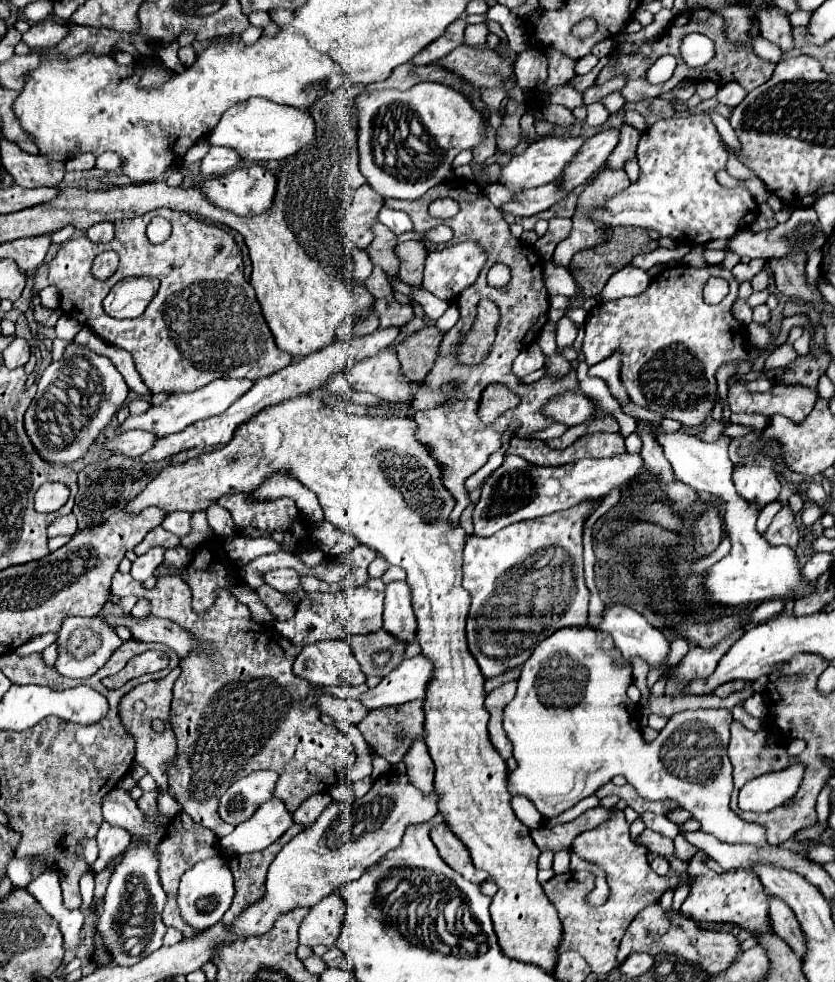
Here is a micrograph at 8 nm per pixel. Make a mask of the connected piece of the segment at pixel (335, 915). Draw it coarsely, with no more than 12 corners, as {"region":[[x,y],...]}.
{"region":[[336,893],[300,925],[300,945],[334,947],[346,905]]}

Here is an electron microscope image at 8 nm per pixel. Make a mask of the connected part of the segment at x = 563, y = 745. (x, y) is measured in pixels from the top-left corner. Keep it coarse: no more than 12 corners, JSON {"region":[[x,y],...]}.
{"region":[[590,625],[534,649],[504,707],[508,791],[558,817],[624,775],[704,833],[730,809],[728,709],[652,743],[632,667]]}

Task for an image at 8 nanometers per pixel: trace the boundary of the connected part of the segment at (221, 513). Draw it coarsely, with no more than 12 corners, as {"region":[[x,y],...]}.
{"region":[[222,505],[206,509],[208,525],[216,535],[234,535],[232,517]]}

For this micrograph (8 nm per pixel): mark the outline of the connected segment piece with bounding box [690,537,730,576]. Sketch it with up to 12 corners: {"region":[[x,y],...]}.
{"region":[[728,537],[714,553],[697,561],[690,576],[706,571],[730,551]]}

